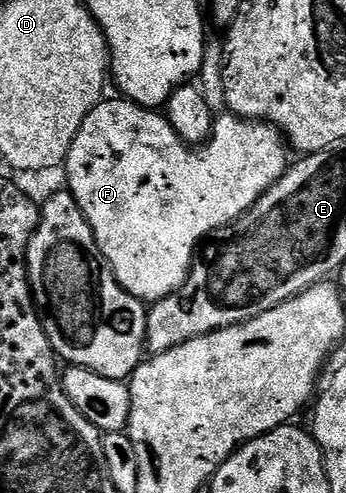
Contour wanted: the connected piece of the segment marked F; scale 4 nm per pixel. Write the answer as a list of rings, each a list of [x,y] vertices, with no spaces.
[[[125,97],[117,98],[107,98],[105,101],[97,103],[92,109],[92,113],[88,113],[84,125],[80,125],[80,129],[72,141],[70,152],[66,155],[64,172],[66,171],[66,179],[70,182],[67,183],[68,190],[76,197],[78,207],[92,225],[96,241],[100,245],[100,249],[104,253],[104,257],[108,261],[116,281],[129,295],[141,299],[143,303],[149,305],[169,295],[176,295],[179,289],[186,283],[186,279],[195,266],[194,254],[197,253],[198,246],[200,246],[200,251],[204,241],[209,240],[215,231],[222,227],[227,227],[230,223],[235,223],[245,211],[252,209],[252,205],[256,205],[256,201],[267,189],[272,185],[276,185],[276,181],[280,181],[280,177],[286,172],[288,166],[288,158],[286,159],[288,143],[282,132],[272,123],[263,123],[252,119],[239,119],[233,113],[223,113],[215,118],[214,129],[210,132],[209,139],[205,143],[191,149],[178,136],[176,129],[170,124],[170,120],[166,118],[165,114],[148,107],[141,107],[140,104],[132,103]]]

